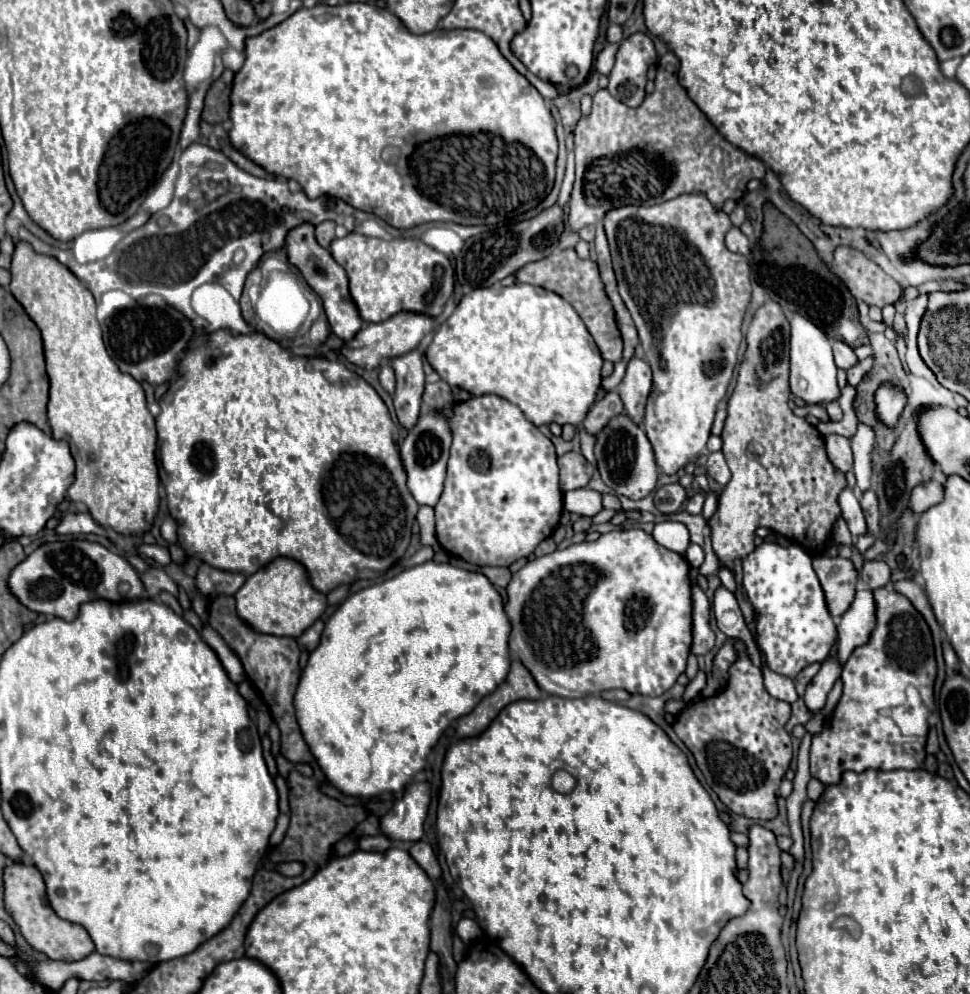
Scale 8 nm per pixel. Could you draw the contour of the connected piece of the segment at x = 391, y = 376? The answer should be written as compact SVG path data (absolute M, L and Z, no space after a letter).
M385 363L385 365L381 367L379 383L381 383L381 387L383 387L387 393L393 395L393 391L395 391L395 373L393 373L393 367L391 367L389 363Z

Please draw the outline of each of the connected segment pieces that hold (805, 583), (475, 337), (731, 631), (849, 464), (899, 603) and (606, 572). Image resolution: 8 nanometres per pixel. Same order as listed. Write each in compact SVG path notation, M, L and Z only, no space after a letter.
M763 543L757 547L743 559L743 587L755 613L759 613L755 621L757 635L771 671L795 679L807 665L829 657L837 629L811 567L811 557L799 545L781 547L777 543Z
M515 283L511 287L481 287L463 295L451 317L441 323L425 357L443 381L471 395L497 395L517 405L533 425L571 423L579 427L601 385L601 353L577 311L557 293L543 287Z
M719 587L713 601L713 611L717 619L717 627L731 639L747 639L751 631L745 625L743 613L739 609L739 603L733 593L729 593L725 587Z
M827 435L825 437L827 455L829 461L843 473L853 469L853 453L851 453L851 441L841 435Z
M881 587L873 593L877 605L877 625L869 635L869 641L865 645L855 647L855 651L847 659L841 673L843 695L829 723L821 729L821 733L813 735L811 775L823 785L839 783L843 771L861 773L865 769L917 769L919 759L915 755L909 755L903 743L923 743L925 739L903 737L893 719L879 711L897 707L901 703L899 699L903 697L901 689L907 689L909 685L919 689L927 707L935 707L933 685L937 677L937 661L927 621L905 595L887 587Z
M621 529L621 531L611 531L603 533L597 541L591 543L577 543L567 549L557 549L549 555L535 557L527 561L525 567L521 567L509 581L507 585L507 603L505 603L505 613L511 623L511 635L509 635L509 649L517 655L517 659L531 671L531 675L537 679L537 685L547 691L549 695L559 695L559 697L585 697L585 695L599 695L601 691L607 689L625 689L629 693L641 693L649 697L663 695L667 689L671 689L677 681L677 677L685 671L687 655L691 651L692 645L692 599L691 581L689 581L689 563L661 547L649 533L643 529Z

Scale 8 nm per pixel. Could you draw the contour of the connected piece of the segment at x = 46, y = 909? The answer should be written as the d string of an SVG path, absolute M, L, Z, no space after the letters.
M27 863L7 865L3 881L5 881L5 907L13 915L23 937L33 949L45 953L49 959L63 959L63 961L79 961L95 951L95 943L81 925L61 919L51 909L45 891L45 881L33 865Z

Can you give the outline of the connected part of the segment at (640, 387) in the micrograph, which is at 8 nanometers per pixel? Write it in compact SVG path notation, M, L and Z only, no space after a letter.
M637 357L629 359L625 377L615 391L621 395L621 401L625 405L627 415L635 423L641 423L643 413L645 413L645 403L647 403L647 397L651 391L651 369L649 369L649 365Z

